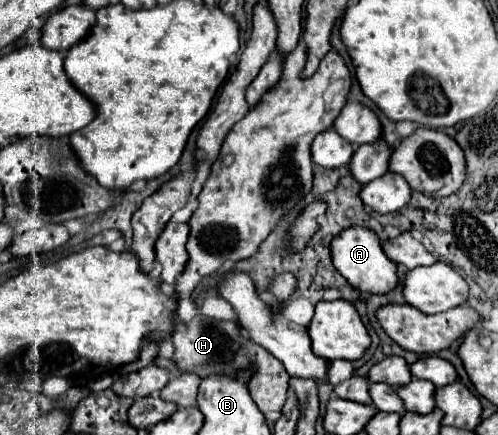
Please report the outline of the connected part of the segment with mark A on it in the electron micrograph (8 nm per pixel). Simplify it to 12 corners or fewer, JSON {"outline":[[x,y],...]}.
{"outline":[[350,226],[330,242],[336,270],[360,292],[386,294],[396,264],[380,238]]}

